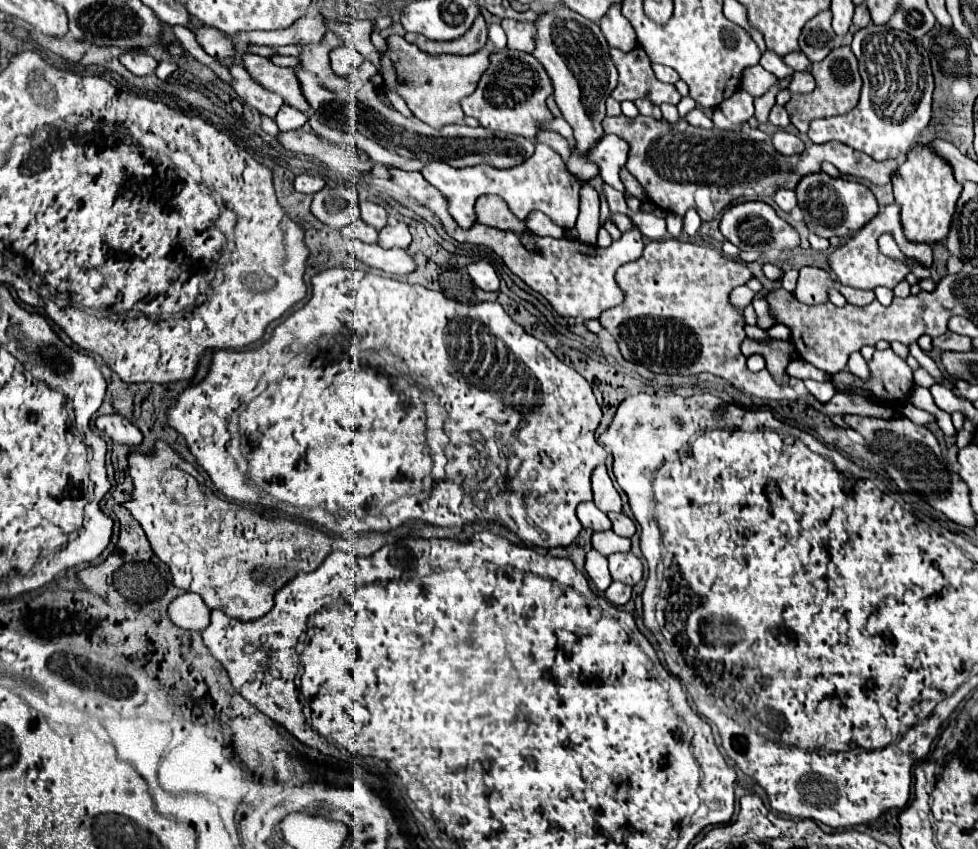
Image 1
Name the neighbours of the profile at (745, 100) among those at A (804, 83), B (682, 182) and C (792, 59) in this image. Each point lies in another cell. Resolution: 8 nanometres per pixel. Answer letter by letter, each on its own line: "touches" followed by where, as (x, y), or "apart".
A: apart
B: touches (726, 129)
C: apart

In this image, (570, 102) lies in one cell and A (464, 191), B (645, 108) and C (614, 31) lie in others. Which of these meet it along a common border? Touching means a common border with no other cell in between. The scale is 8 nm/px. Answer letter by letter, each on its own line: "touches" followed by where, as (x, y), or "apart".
A: touches (568, 171)
B: apart
C: touches (604, 35)

